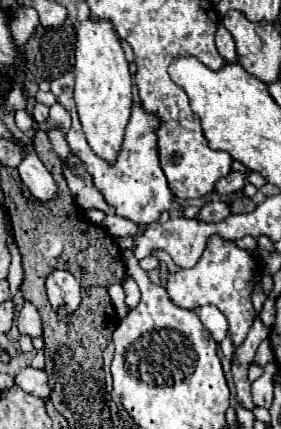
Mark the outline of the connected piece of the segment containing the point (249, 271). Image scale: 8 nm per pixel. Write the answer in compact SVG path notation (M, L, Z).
M214 235L208 238L206 248L194 268L186 268L186 270L180 268L168 274L166 292L168 292L168 298L180 308L194 310L206 304L216 306L228 318L228 334L232 338L234 348L238 348L244 342L254 322L254 306L250 298L254 290L256 270L260 272L260 262L256 262L256 258L250 252L238 248L234 240L224 240Z

